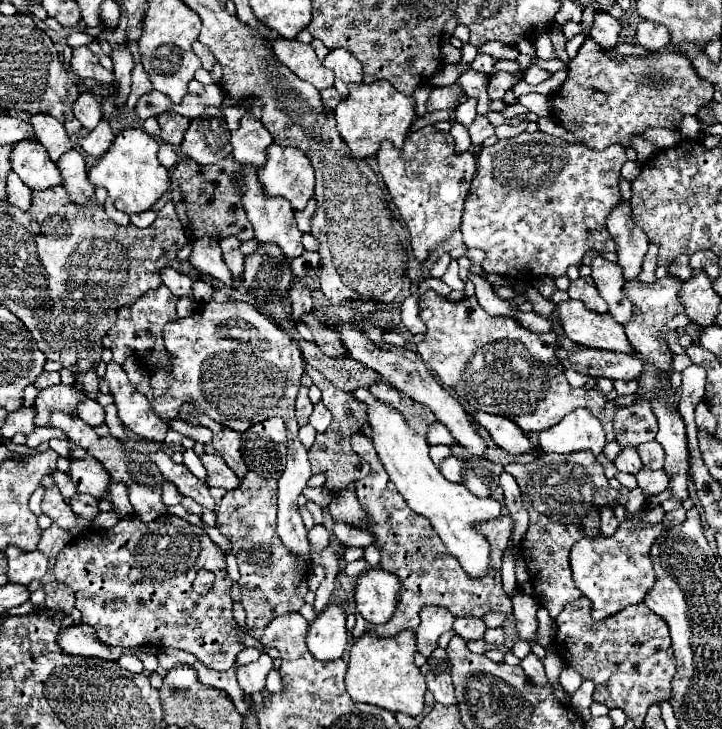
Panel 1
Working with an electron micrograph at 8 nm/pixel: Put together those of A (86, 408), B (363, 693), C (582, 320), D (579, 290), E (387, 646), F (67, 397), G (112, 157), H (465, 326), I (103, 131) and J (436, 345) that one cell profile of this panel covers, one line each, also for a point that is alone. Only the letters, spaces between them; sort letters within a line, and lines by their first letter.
A
B E
C
D
F
G
H J
I

